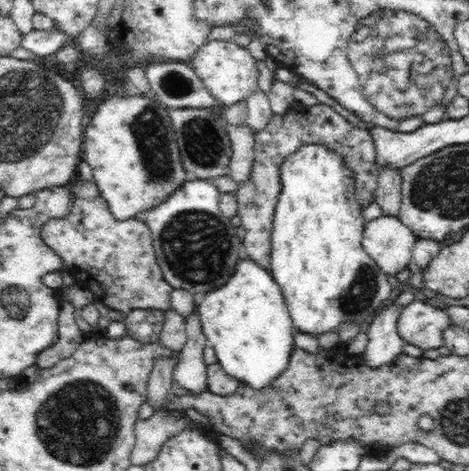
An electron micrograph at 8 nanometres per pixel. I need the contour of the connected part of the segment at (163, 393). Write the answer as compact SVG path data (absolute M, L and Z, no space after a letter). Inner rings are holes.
M160 355L153 362L153 369L148 380L148 402L157 410L162 410L172 388L174 370L180 362L180 355Z

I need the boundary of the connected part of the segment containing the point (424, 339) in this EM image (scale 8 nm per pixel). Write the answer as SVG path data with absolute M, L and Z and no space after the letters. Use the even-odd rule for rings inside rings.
M419 296L402 307L396 329L404 343L426 351L444 346L442 332L450 322L446 313Z

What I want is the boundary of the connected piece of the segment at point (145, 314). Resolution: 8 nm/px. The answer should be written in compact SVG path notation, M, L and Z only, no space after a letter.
M156 309L136 310L128 314L123 322L126 326L126 337L140 343L153 344L160 341L166 314Z

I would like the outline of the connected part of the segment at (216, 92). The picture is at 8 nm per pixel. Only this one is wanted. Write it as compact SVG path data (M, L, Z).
M229 39L206 40L202 46L197 47L187 63L222 106L231 106L246 100L258 88L256 61L246 47L238 46Z

